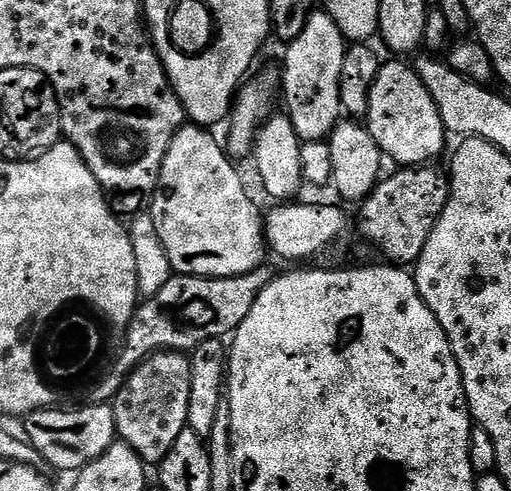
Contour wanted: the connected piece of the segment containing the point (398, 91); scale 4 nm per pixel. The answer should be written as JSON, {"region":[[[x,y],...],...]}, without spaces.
{"region":[[[405,61],[397,62],[401,63],[382,62],[371,85],[367,126],[382,156],[390,155],[401,167],[425,165],[444,149],[447,132],[427,85],[410,64],[408,67]]]}

